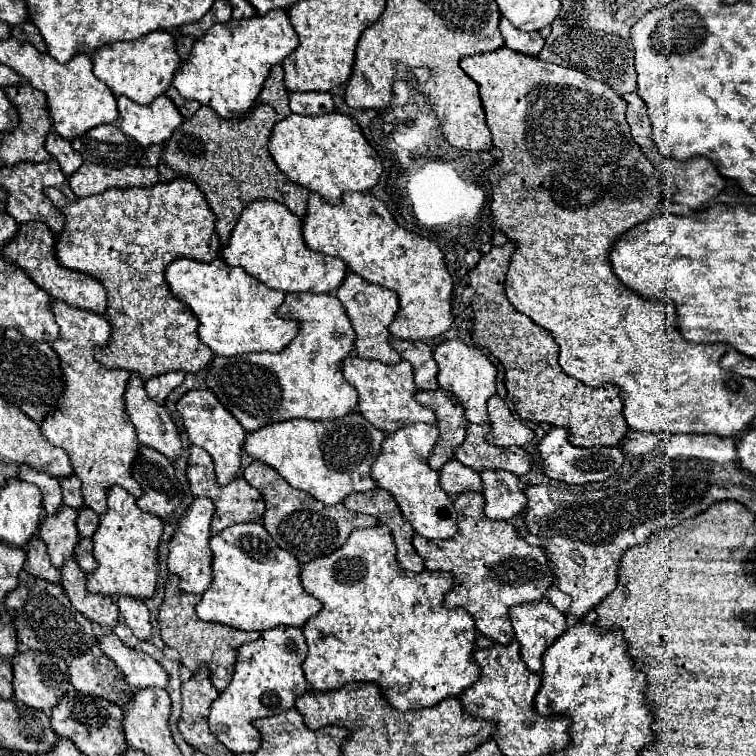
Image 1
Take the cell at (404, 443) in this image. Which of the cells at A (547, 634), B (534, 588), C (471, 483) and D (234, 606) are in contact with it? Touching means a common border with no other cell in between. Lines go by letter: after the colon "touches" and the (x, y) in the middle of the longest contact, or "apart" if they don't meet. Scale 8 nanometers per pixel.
A: apart
B: touches (451, 535)
C: touches (441, 487)
D: apart

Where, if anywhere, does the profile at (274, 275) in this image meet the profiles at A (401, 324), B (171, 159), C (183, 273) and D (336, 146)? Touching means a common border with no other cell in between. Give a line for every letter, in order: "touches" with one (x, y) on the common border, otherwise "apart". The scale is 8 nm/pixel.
A: touches (319, 251)
B: touches (261, 199)
C: touches (252, 275)
D: apart

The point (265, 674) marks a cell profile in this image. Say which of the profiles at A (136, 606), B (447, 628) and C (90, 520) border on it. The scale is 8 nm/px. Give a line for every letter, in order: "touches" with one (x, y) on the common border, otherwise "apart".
A: apart
B: touches (304, 658)
C: apart

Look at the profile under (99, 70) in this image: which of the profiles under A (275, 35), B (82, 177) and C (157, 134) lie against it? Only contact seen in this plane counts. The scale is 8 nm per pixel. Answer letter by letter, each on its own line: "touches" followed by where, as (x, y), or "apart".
A: touches (174, 74)
B: apart
C: touches (136, 101)

